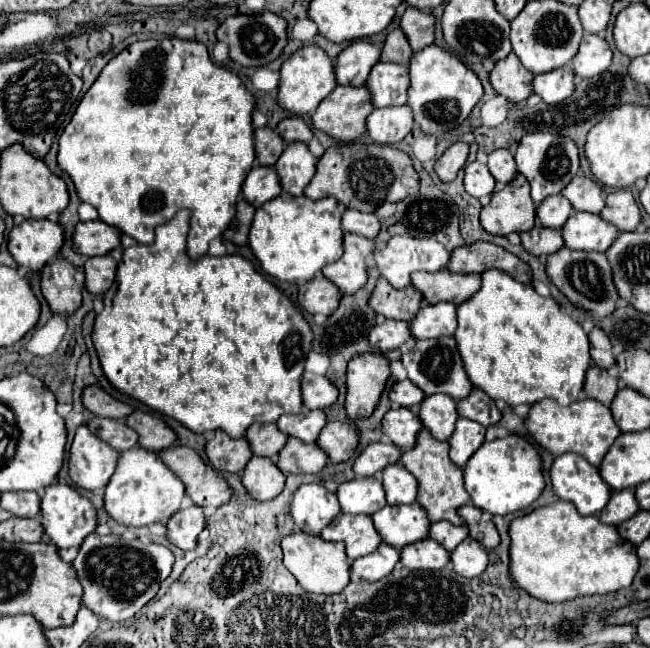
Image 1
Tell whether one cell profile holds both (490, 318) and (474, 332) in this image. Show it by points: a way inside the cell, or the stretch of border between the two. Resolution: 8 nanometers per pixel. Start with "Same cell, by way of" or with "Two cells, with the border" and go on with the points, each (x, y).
Same cell, by way of (482, 324)

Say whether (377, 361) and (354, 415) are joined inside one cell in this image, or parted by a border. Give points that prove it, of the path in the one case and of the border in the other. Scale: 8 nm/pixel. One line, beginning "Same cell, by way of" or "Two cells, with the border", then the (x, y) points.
Same cell, by way of (353, 414)

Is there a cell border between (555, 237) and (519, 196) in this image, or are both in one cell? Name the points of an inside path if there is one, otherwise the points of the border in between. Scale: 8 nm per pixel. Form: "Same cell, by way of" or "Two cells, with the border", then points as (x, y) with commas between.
Two cells, with the border (520, 233), (530, 231), (534, 226), (536, 226), (537, 223)

